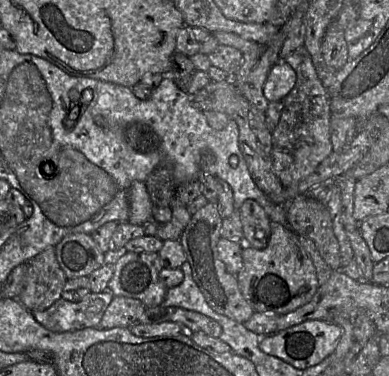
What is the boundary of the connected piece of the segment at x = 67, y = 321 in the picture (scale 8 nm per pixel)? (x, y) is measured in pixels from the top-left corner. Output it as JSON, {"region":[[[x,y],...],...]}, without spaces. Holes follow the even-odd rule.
{"region":[[[109,289],[100,293],[91,291],[78,302],[71,302],[61,297],[49,308],[31,312],[42,326],[52,332],[95,328],[100,326],[103,315],[113,297],[114,295]],[[96,299],[101,299],[103,305],[97,313],[89,313],[87,309]]]}

